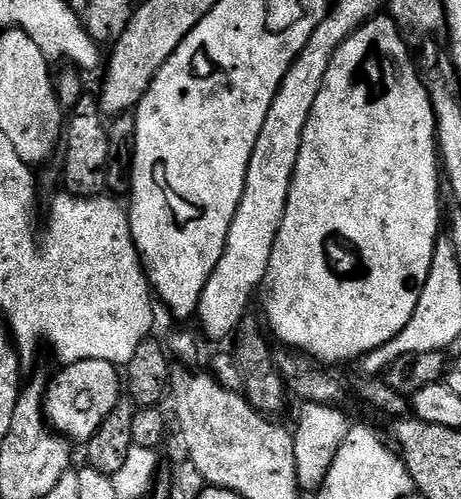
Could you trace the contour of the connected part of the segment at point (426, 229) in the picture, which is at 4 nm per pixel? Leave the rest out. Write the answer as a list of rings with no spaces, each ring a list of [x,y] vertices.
[[[389,16],[371,18],[356,33],[348,35],[344,44],[340,44],[340,48],[336,48],[336,56],[332,56],[332,64],[328,64],[328,72],[324,72],[324,84],[320,84],[320,96],[316,96],[312,116],[308,116],[308,124],[304,128],[304,140],[300,144],[300,156],[296,160],[296,172],[290,185],[284,220],[280,224],[280,232],[272,248],[272,260],[266,280],[260,287],[261,292],[269,294],[296,294],[296,306],[304,324],[304,354],[319,364],[362,359],[365,354],[388,344],[388,340],[396,337],[416,312],[416,304],[432,268],[434,245],[440,237],[440,159],[438,140],[434,137],[434,123],[428,92],[418,79],[409,48],[404,44],[396,24]]]

